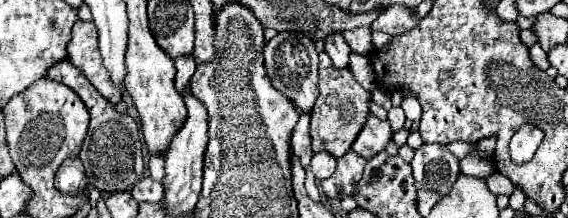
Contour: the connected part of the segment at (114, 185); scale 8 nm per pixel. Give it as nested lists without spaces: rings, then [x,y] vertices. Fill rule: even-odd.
[[[67,59],[55,63],[47,71],[47,79],[63,81],[63,85],[71,87],[81,97],[81,101],[85,103],[85,107],[91,115],[89,131],[87,131],[87,137],[85,137],[81,153],[79,153],[89,183],[93,183],[101,191],[103,197],[109,193],[129,191],[129,187],[133,187],[133,183],[137,183],[137,179],[141,179],[143,169],[145,169],[145,161],[141,155],[141,131],[137,127],[137,121],[133,117],[129,117],[127,113],[115,113],[113,105],[107,99],[103,99],[95,91],[95,87],[85,79],[85,75],[75,65],[71,65]]]

